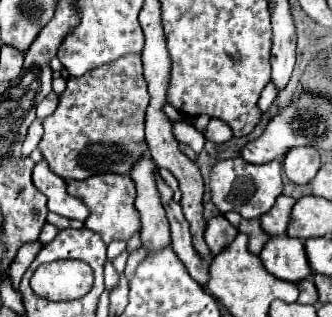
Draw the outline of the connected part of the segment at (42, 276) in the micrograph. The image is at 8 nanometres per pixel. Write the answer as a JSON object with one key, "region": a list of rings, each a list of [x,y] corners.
{"region":[[[65,259],[41,265],[31,277],[31,287],[37,295],[51,301],[80,299],[94,283],[94,273],[87,263]]]}

